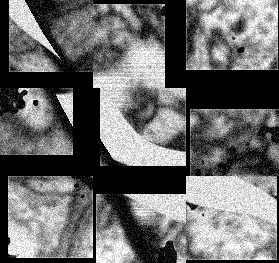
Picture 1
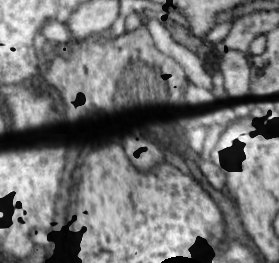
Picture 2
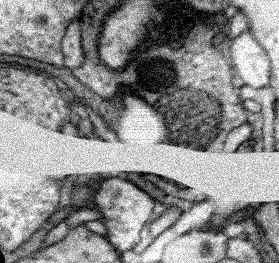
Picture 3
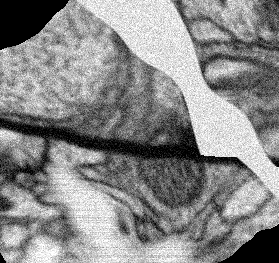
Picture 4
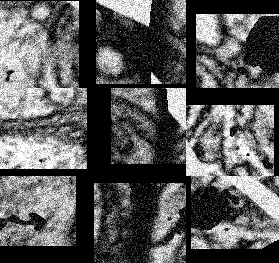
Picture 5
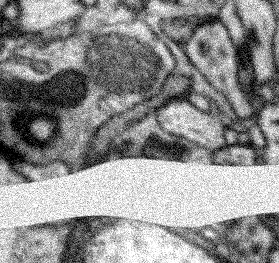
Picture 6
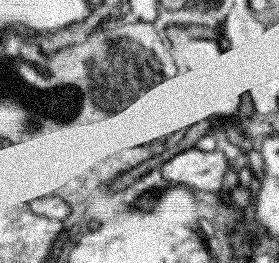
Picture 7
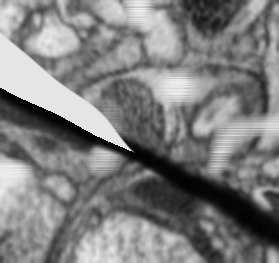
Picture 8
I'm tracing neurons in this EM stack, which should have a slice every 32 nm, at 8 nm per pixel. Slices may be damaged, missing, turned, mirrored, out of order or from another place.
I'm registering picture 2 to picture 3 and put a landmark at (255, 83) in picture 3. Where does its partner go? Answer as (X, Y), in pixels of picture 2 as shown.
(110, 15)

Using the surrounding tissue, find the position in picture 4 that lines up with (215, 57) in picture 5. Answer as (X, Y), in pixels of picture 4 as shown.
(212, 217)

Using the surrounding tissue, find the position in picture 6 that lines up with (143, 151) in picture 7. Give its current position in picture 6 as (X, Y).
(134, 97)

